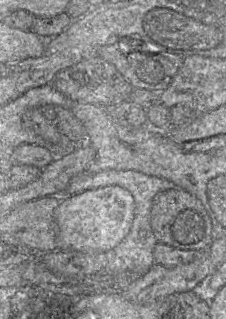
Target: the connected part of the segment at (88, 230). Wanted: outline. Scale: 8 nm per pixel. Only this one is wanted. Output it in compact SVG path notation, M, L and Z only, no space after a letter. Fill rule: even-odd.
M104 186L65 196L55 210L58 249L107 252L129 233L134 218L134 198L120 186Z

